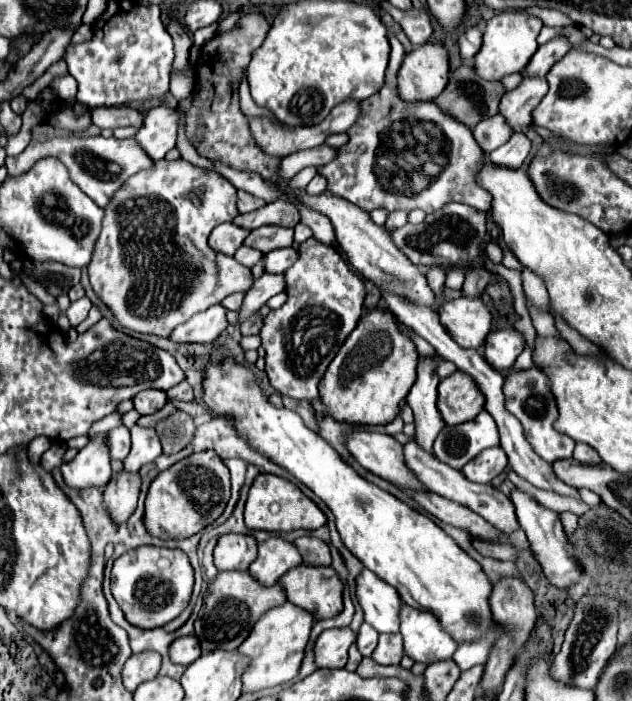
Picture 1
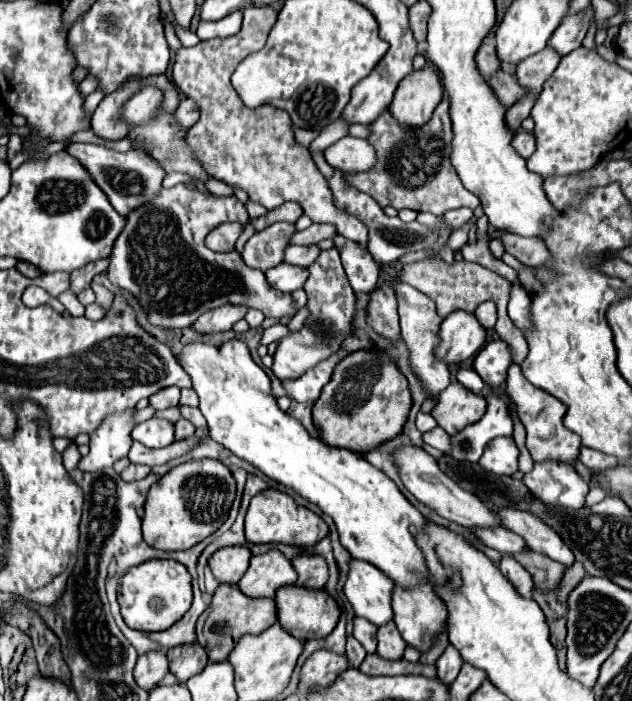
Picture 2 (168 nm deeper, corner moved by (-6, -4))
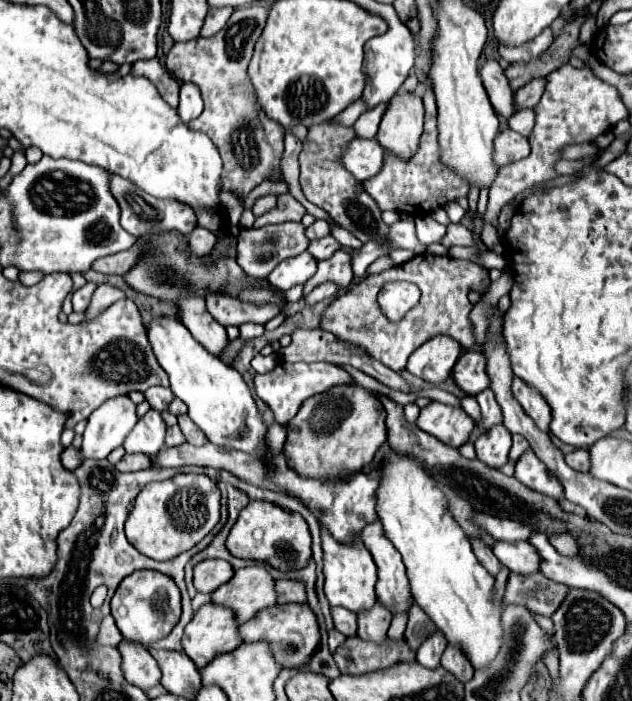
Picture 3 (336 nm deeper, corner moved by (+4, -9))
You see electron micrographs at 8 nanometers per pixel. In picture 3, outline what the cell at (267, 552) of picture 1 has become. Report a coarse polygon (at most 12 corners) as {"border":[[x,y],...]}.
{"border":[[264,565],[238,569],[212,601],[232,607],[238,623],[276,603]]}

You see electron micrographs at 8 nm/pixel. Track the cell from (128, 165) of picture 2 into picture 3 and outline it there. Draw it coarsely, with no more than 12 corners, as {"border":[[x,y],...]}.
{"border":[[110,175],[120,225],[134,237],[172,229],[190,235],[190,205],[156,199]]}

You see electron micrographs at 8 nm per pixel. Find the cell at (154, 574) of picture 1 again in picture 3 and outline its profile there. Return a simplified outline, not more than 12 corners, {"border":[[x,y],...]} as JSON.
{"border":[[134,571],[112,597],[124,639],[154,643],[180,619],[180,591]]}

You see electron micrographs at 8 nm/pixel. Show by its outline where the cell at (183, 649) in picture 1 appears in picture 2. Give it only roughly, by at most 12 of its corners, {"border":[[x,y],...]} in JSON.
{"border":[[198,642],[174,646],[170,672],[186,682],[208,664]]}

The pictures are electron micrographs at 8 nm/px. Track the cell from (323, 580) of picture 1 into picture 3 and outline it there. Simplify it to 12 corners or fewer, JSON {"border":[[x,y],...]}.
{"border":[[306,603],[272,605],[240,625],[282,667],[300,667],[320,643]]}

